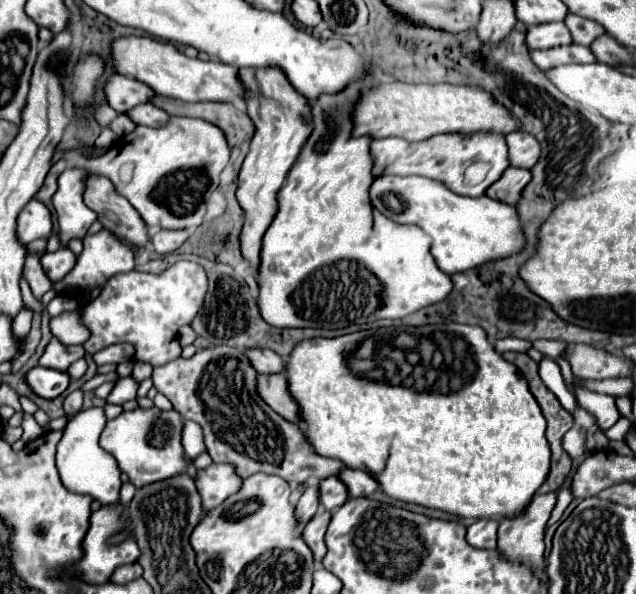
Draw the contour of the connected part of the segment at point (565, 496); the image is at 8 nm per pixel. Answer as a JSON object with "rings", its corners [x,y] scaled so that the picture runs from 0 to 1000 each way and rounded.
{"rings":[[[888,816],[885,823],[879,823],[879,833],[876,833],[876,850],[873,850],[873,857],[869,857],[869,864],[866,864],[866,874],[863,874],[863,884],[869,884],[882,867],[885,867],[885,860],[892,857],[892,850],[898,847],[898,840],[901,840],[901,823],[895,823],[895,816]]]}

